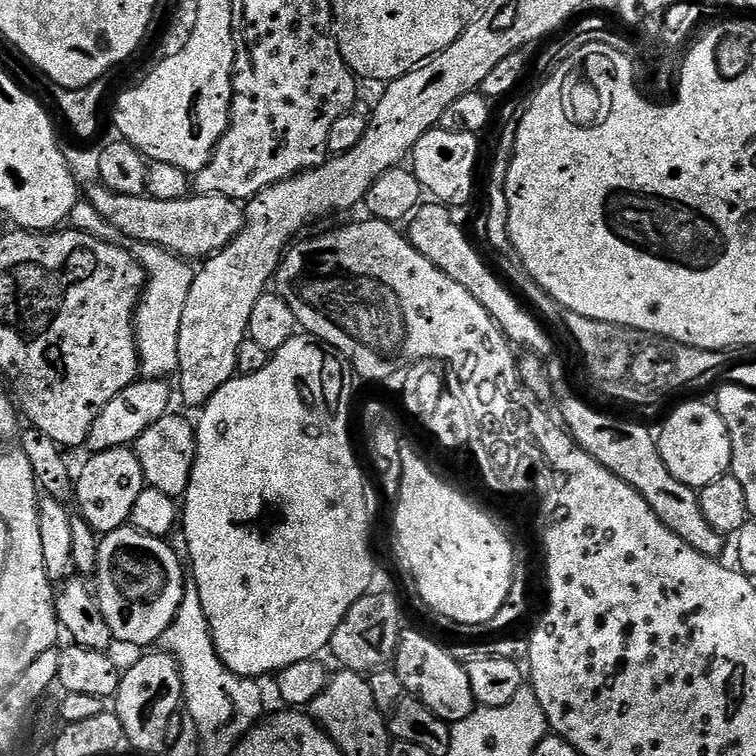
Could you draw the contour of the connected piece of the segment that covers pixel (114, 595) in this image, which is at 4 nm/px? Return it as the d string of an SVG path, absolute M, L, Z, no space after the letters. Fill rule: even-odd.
M131 526L103 533L97 550L94 595L100 604L102 618L106 618L106 623L110 626L113 640L134 642L142 649L147 649L159 642L164 631L170 626L170 622L174 622L178 614L178 606L182 602L186 568L182 560L180 565L175 550L168 543L167 539L142 534Z

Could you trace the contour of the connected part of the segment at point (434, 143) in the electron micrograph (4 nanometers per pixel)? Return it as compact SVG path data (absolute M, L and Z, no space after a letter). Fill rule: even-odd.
M431 128L413 146L410 153L410 167L418 178L421 189L428 192L433 201L459 210L472 200L472 187L476 184L476 159L480 156L477 133L458 132L455 128Z

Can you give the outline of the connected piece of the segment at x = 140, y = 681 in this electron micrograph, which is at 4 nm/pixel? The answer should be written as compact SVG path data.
M163 650L152 651L144 654L136 666L121 675L114 697L114 711L122 722L124 739L129 745L133 744L140 752L163 753L170 740L168 727L172 724L172 715L182 708L184 687L176 659Z

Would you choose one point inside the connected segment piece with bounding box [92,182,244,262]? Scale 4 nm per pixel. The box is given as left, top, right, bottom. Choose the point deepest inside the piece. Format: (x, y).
(197, 225)

